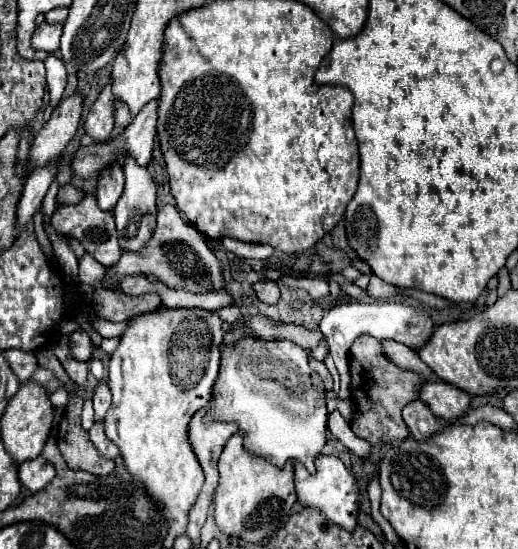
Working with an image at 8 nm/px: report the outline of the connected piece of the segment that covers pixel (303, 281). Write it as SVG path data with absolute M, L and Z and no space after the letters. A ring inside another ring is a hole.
M300 278L296 282L300 282L300 288L304 288L312 296L312 300L322 300L330 294L328 282L322 278Z

